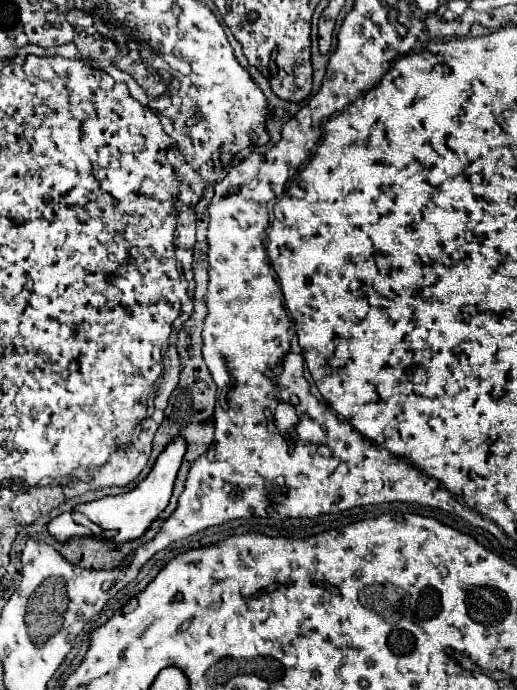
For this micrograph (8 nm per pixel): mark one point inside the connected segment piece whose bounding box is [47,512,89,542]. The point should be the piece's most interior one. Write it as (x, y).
(63, 527)

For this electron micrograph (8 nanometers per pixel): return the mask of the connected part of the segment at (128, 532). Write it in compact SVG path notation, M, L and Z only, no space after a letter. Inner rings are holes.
M175 436L159 454L155 466L151 468L151 472L147 474L147 478L143 482L139 482L131 492L119 494L119 496L105 496L101 500L93 500L87 504L81 504L79 510L85 512L93 522L97 522L103 530L111 530L117 534L117 540L125 542L125 540L133 540L139 538L149 526L151 522L167 508L171 492L173 492L173 482L177 476L177 470L181 466L181 460L185 456L187 450L187 440L181 436Z

